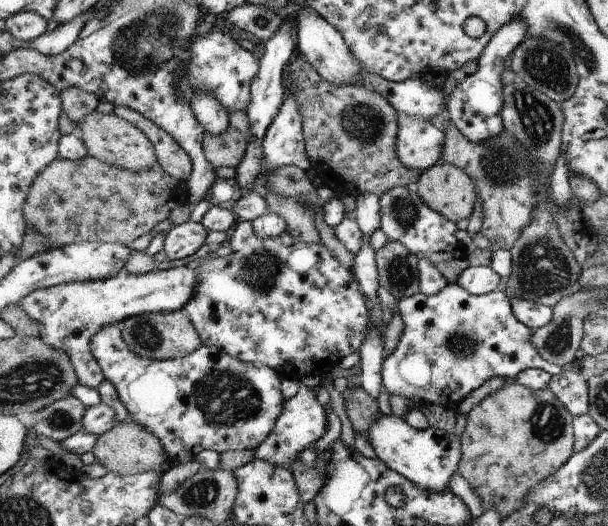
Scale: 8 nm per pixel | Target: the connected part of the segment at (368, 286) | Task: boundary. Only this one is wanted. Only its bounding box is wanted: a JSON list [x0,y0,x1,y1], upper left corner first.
[353,236,378,300]

